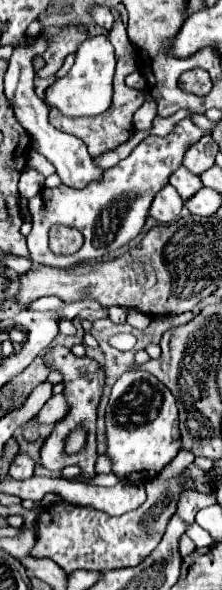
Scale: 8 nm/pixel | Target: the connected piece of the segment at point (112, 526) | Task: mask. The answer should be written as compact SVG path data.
M182 475L172 481L162 481L158 477L150 479L146 483L148 499L136 511L130 511L120 517L110 517L92 507L70 505L66 501L42 509L40 535L36 539L32 555L50 557L66 573L72 573L76 569L110 571L138 565L146 555L156 549L170 517L176 511L176 503L180 499L180 479Z

